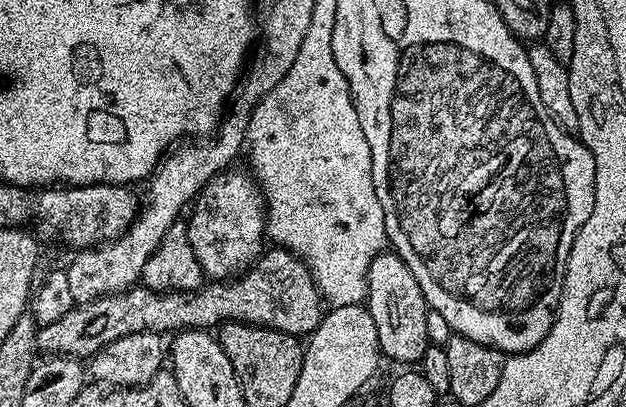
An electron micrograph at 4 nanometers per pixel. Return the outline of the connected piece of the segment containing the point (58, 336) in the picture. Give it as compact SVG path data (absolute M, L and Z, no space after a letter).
M286 248L270 249L240 276L202 283L194 292L153 292L144 286L134 286L114 296L101 296L89 304L76 305L59 322L46 324L38 331L37 347L44 351L46 348L49 356L71 356L85 362L100 348L115 342L115 338L127 338L127 334L213 330L230 322L257 324L298 338L308 337L321 321L322 295L300 257Z

